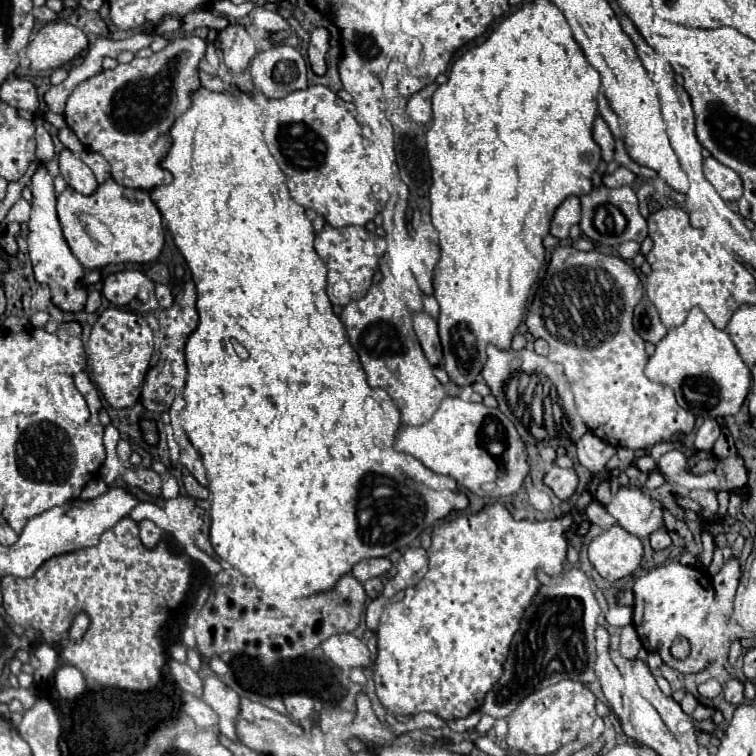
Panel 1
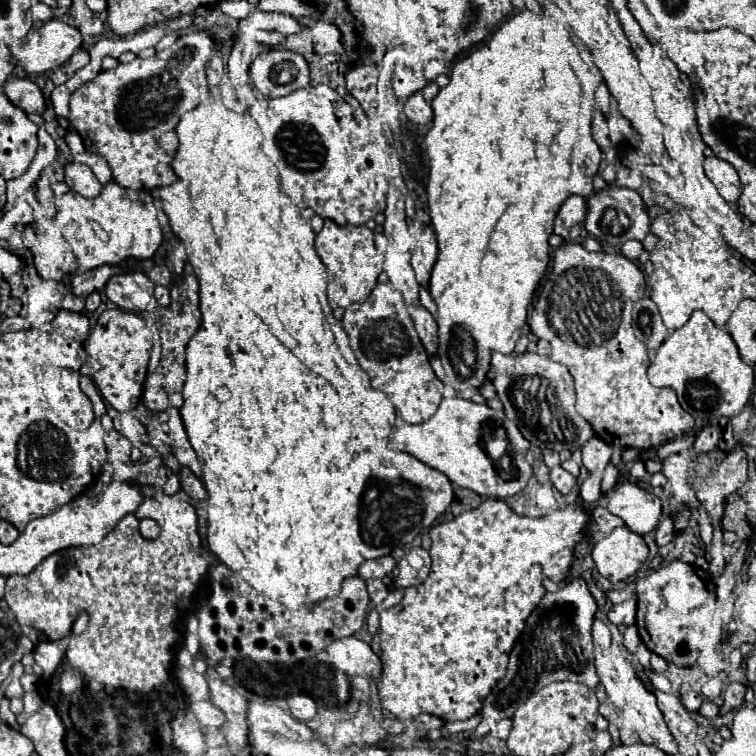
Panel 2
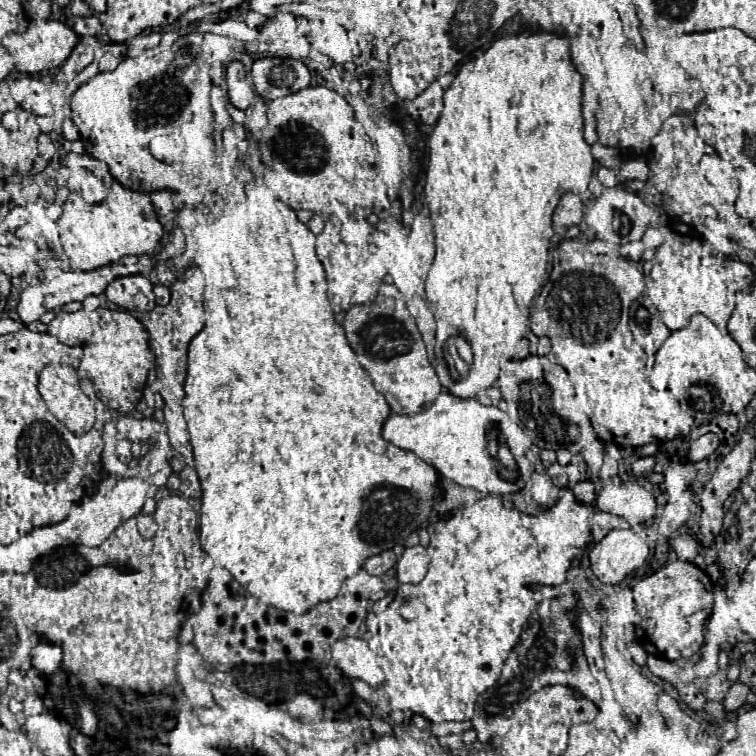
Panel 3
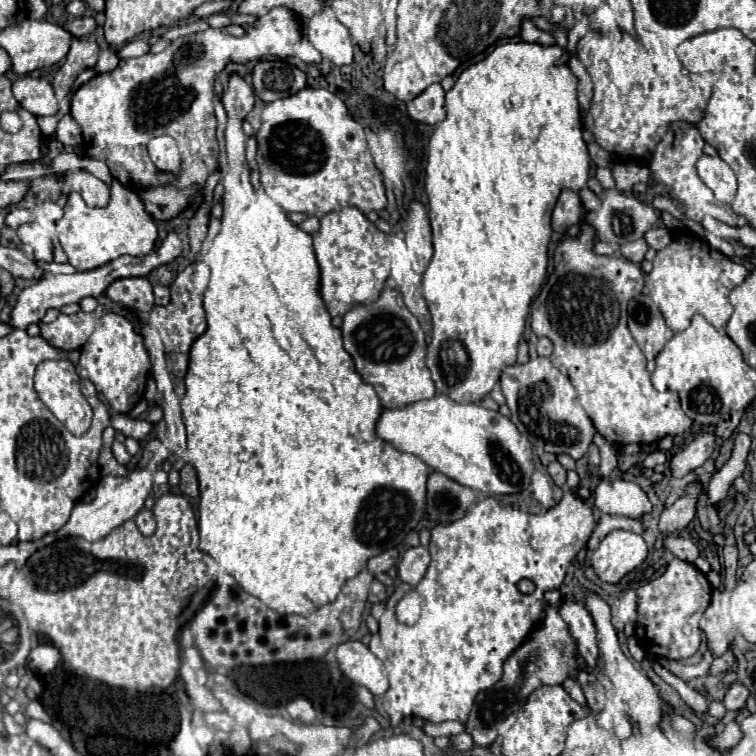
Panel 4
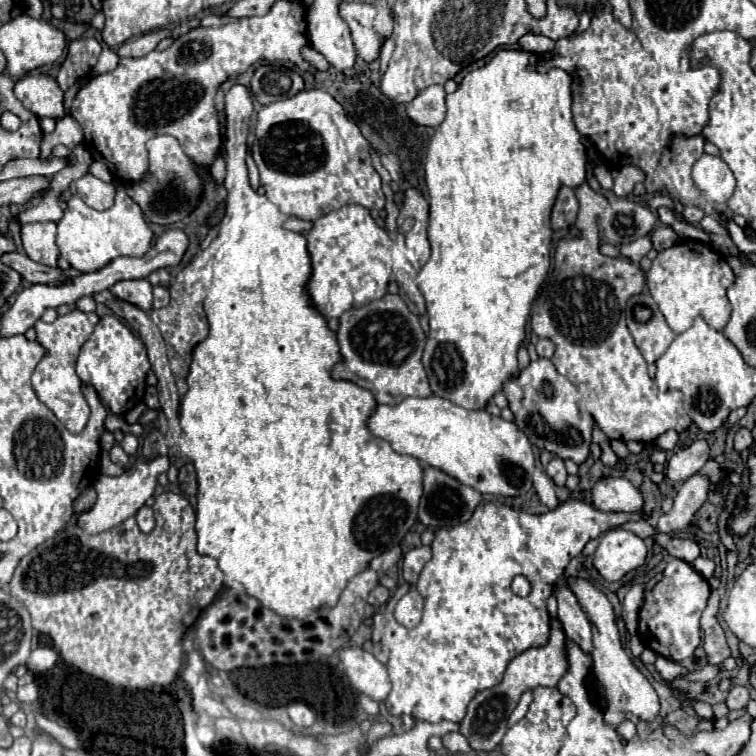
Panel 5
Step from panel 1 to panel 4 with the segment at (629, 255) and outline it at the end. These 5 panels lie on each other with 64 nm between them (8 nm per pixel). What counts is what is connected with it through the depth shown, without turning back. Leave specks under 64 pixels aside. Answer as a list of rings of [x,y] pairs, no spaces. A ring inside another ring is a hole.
[[[640,238],[640,240],[634,240],[634,242],[624,244],[624,246],[620,248],[620,252],[622,252],[624,258],[628,258],[628,260],[640,264],[640,262],[644,260],[644,254],[648,252],[648,244],[646,244],[644,238]]]

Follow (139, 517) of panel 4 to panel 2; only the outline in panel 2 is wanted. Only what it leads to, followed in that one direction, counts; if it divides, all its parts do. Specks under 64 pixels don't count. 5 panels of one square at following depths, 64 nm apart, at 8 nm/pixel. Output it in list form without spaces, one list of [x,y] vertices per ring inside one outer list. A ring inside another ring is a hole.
[[[146,518],[146,520],[140,520],[140,534],[144,536],[144,538],[148,538],[148,540],[152,540],[152,538],[156,538],[158,534],[160,534],[160,526],[154,522],[154,520],[150,520],[150,518]]]

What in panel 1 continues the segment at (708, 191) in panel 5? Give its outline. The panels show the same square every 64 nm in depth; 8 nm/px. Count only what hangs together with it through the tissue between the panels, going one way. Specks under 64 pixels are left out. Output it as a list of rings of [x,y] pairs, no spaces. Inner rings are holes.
[[[712,156],[704,160],[704,176],[726,202],[734,202],[734,200],[738,200],[742,196],[740,176],[732,168],[720,164]]]

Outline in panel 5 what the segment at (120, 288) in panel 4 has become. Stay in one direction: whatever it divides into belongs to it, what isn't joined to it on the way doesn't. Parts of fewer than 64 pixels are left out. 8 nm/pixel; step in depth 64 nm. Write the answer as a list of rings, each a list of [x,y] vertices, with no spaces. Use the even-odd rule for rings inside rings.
[[[122,280],[116,282],[110,292],[146,312],[152,308],[152,284],[148,280]]]

